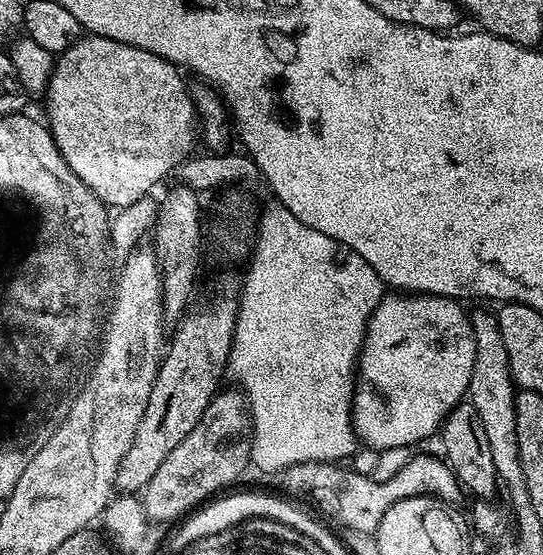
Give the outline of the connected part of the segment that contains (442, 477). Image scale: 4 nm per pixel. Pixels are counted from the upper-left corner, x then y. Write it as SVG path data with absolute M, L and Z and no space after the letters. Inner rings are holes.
M423 453L420 457L411 457L392 477L387 477L384 481L374 481L373 478L366 477L355 469L346 469L345 466L346 464L333 461L297 463L283 470L281 480L296 502L306 503L312 510L320 509L328 522L336 521L343 529L372 534L379 530L385 511L389 511L389 507L393 507L393 503L401 499L437 497L444 503L455 503L459 493L461 494L459 478L442 456L430 457Z

